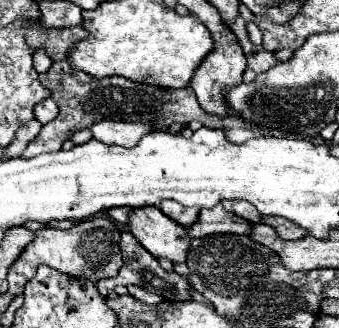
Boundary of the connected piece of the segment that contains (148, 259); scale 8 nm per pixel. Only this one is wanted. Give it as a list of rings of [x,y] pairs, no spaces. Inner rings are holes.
[[[127,230],[121,232],[119,248],[121,248],[121,254],[123,254],[123,268],[119,270],[119,274],[115,278],[107,278],[107,280],[99,282],[99,292],[103,292],[103,296],[113,292],[117,286],[139,286],[139,288],[145,288],[149,292],[163,296],[165,300],[191,300],[187,280],[183,276],[175,274],[175,272],[169,274],[167,270],[163,270],[161,264],[135,240],[135,236],[131,232],[127,232]]]

